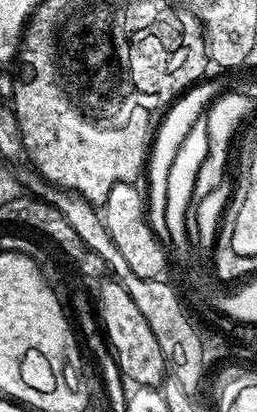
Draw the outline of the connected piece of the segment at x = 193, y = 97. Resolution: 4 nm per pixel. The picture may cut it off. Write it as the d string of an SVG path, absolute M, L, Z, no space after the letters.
M203 79L199 81L197 85L190 86L190 88L182 94L186 101L183 101L180 97L177 98L181 101L182 105L174 101L173 104L169 106L170 110L163 115L162 122L160 122L159 125L157 122L156 128L153 130L150 151L144 166L144 178L146 177L144 192L146 195L146 207L150 214L150 226L156 235L162 234L165 236L167 233L164 215L165 204L167 202L168 171L171 170L172 163L175 161L176 156L174 149L179 150L180 145L178 141L182 143L185 135L191 130L192 125L203 117L198 113L198 109L201 109L201 111L205 113L210 97L212 95L218 95L220 91L220 81L218 79L210 80L211 79Z

